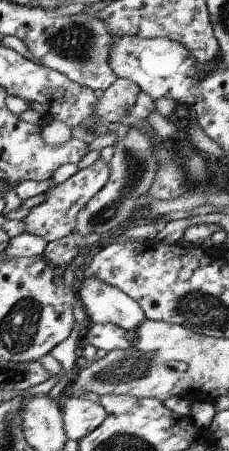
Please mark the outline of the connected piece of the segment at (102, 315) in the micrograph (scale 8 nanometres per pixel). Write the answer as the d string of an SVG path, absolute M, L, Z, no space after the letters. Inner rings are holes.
M84 277L79 288L79 302L93 323L112 323L126 332L145 319L139 304L115 286Z

